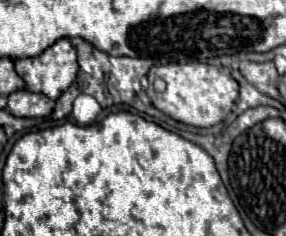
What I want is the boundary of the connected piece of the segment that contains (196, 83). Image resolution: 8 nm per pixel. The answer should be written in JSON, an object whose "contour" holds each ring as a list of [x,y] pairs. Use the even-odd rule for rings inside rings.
{"contour":[[[188,62],[188,64],[158,64],[152,66],[148,72],[148,96],[152,100],[152,104],[168,114],[170,118],[182,122],[182,124],[190,124],[190,126],[198,126],[198,128],[208,128],[214,126],[218,122],[222,122],[234,102],[238,100],[238,82],[224,74],[220,68],[210,66],[210,64],[202,64],[202,62]],[[162,78],[166,82],[166,90],[164,92],[156,92],[154,90],[154,80]]]}

